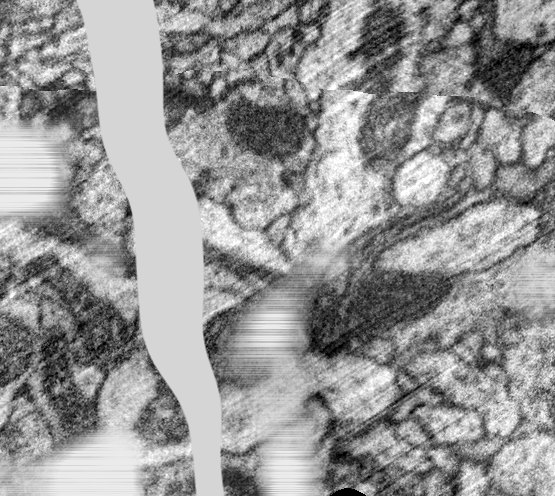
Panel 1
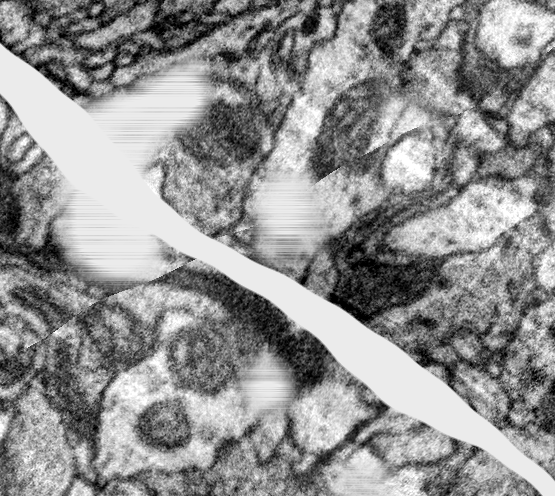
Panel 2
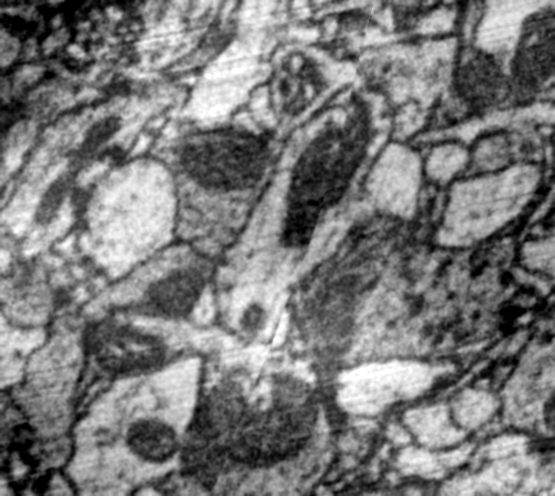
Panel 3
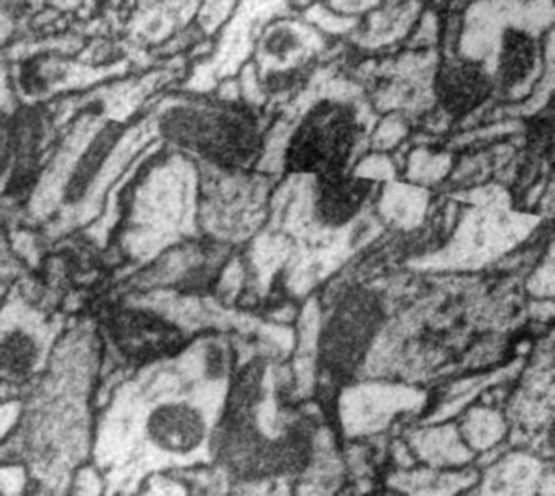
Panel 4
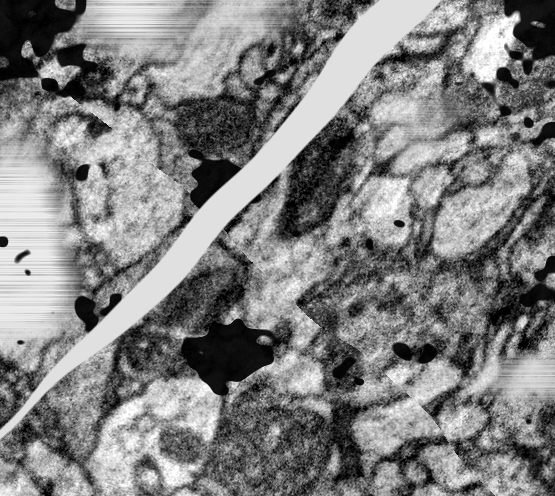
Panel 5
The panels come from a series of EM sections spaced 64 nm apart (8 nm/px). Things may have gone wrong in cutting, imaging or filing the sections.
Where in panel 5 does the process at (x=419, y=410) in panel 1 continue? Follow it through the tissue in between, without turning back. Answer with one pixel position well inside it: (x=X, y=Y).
(x=445, y=461)

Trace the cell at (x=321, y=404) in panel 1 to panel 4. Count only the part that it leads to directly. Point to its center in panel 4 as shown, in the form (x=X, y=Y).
(x=309, y=325)

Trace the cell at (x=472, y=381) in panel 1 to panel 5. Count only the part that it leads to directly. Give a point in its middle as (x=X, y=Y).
(x=461, y=423)

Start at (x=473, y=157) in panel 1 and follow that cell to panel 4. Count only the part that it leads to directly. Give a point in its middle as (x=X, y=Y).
(x=450, y=213)

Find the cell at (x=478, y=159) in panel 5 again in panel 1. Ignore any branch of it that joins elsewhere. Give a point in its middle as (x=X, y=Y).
(x=521, y=183)

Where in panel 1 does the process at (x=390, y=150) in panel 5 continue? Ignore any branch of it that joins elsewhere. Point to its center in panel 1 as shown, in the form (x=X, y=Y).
(x=456, y=124)

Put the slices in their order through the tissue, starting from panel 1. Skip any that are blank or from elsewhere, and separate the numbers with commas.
1, 2, 4, 3, 5

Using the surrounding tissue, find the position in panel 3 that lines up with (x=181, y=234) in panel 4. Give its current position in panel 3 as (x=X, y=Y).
(x=158, y=247)

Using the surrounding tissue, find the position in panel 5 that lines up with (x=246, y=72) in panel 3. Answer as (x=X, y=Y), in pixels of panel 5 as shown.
(x=233, y=34)

